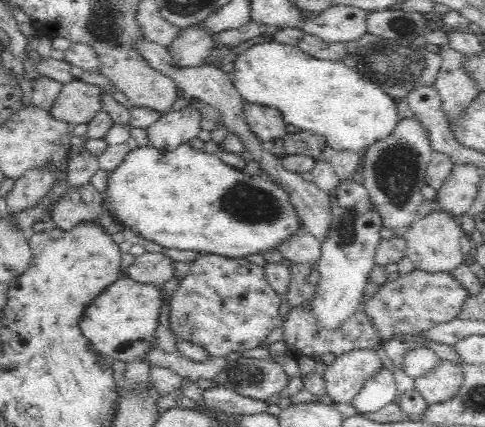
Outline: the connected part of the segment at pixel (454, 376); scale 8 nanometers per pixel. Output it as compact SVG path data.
M445 361L439 367L431 369L427 375L414 379L414 389L419 391L427 404L445 403L455 397L463 383L463 371L460 363Z

